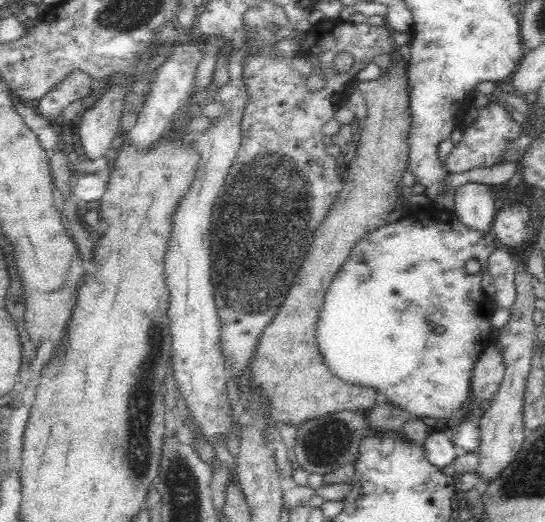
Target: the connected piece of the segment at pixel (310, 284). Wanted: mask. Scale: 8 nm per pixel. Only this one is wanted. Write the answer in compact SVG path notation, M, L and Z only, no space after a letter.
M394 41L395 48L391 52L392 66L386 72L382 72L376 80L354 83L354 88L362 93L367 106L367 115L364 117L364 126L360 132L356 155L348 166L348 176L342 182L343 187L336 195L323 221L316 227L314 240L308 249L304 264L301 265L296 276L296 281L290 288L275 319L265 329L258 350L256 350L256 356L252 360L252 379L256 380L256 385L262 387L265 396L270 396L273 399L275 408L272 420L275 422L298 426L305 420L338 412L338 410L365 413L382 398L376 387L340 379L338 373L332 371L324 363L326 357L320 351L319 344L319 318L327 291L339 276L344 264L349 260L356 244L359 244L360 240L366 238L370 232L382 228L387 223L388 214L400 209L399 205L403 199L400 190L403 185L402 174L407 170L407 160L409 159L407 130L409 129L409 100L411 96L409 66L400 53L397 53L396 47L399 43Z

